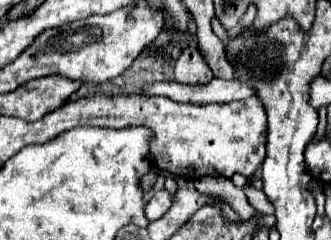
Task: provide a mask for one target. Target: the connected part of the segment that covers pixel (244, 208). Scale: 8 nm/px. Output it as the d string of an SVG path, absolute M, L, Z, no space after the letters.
M203 176L195 180L194 186L204 195L213 197L219 195L244 221L260 217L261 213L250 206L242 188L236 187L228 178Z

